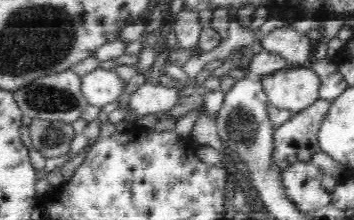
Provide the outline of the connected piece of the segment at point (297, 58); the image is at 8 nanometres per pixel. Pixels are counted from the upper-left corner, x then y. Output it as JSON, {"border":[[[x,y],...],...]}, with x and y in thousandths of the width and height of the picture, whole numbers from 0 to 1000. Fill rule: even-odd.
{"border":[[[819,114],[780,127],[751,159],[740,159],[734,186],[740,223],[799,259],[816,300],[850,300],[870,277],[881,232],[881,182]]]}

